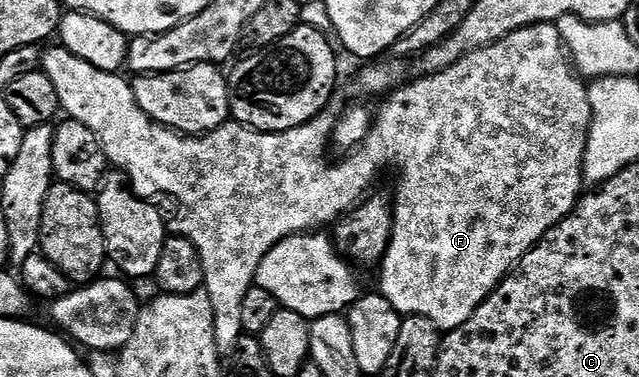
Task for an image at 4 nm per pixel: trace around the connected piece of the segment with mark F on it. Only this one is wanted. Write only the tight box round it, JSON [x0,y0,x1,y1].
[39,22,593,354]

